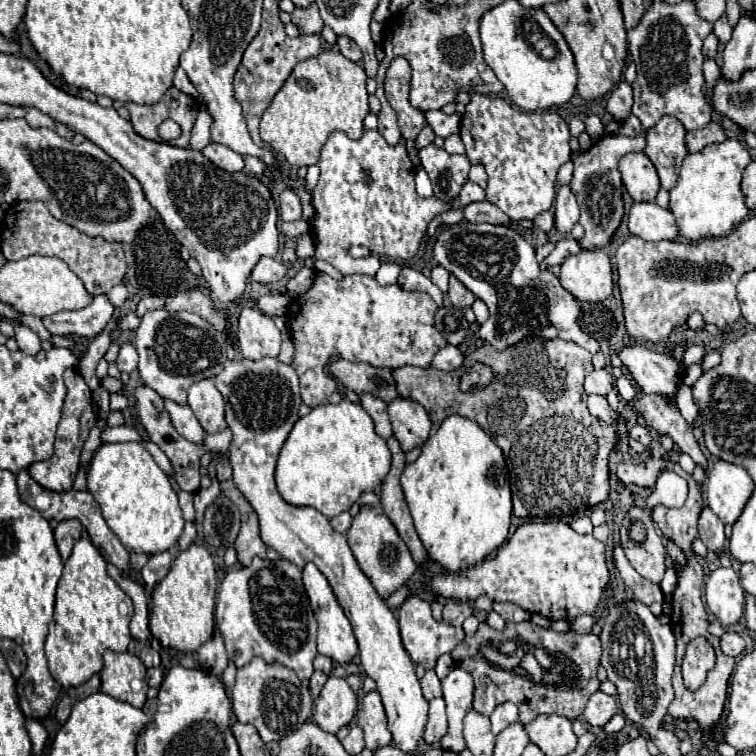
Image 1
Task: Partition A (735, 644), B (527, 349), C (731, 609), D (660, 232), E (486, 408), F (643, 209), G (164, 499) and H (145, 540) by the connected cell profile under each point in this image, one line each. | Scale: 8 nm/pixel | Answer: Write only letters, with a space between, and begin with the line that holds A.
A
B E
C
D F
G H

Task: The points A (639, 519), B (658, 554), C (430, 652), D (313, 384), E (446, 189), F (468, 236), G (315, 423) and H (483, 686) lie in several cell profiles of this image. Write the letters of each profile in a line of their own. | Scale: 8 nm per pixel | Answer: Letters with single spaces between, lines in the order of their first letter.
A B
C
D
E
F
G
H

